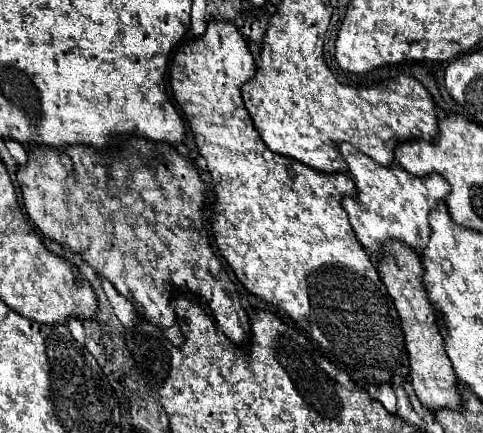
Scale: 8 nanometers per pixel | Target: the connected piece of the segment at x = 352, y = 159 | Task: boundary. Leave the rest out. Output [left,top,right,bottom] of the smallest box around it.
[340,143,450,263]

